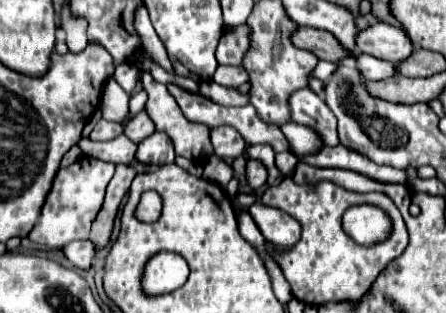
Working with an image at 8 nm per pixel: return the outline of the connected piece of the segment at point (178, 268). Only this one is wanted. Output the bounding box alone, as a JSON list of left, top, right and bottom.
[143,253,189,295]

